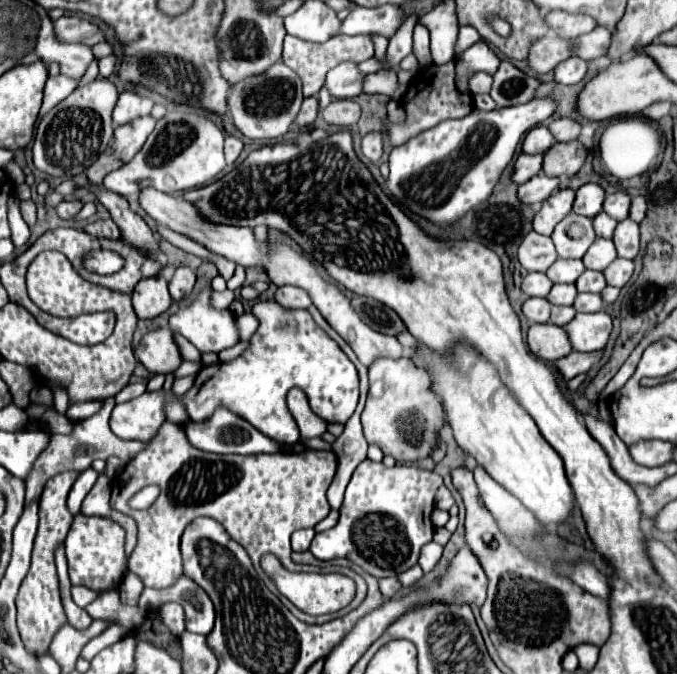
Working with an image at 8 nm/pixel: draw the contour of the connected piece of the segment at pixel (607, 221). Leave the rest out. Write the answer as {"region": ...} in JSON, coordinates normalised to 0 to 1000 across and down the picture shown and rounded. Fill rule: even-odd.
{"region":[[[891,313],[876,325],[876,334],[879,334],[882,352],[894,352],[894,355],[903,355],[905,352],[905,343],[911,337],[911,331],[897,316],[891,316]]]}

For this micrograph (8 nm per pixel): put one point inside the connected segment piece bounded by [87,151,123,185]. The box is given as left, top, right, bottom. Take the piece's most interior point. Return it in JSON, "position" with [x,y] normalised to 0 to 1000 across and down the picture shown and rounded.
{"position":[155,242]}

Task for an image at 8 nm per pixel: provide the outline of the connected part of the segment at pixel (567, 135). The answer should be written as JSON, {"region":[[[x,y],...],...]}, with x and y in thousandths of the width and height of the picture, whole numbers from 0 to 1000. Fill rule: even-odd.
{"region":[[[820,177],[811,182],[811,191],[814,191],[820,209],[849,209],[858,185],[846,177]]]}

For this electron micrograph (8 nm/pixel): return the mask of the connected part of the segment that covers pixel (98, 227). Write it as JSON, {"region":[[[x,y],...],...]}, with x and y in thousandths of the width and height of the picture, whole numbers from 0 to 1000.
{"region":[[[158,325],[158,328],[134,328],[123,337],[126,346],[134,346],[137,352],[155,352],[155,355],[176,355],[176,340],[173,334],[167,331],[167,325]]]}

